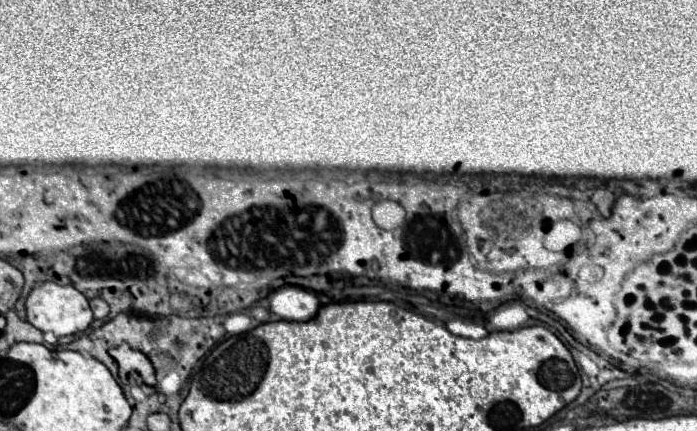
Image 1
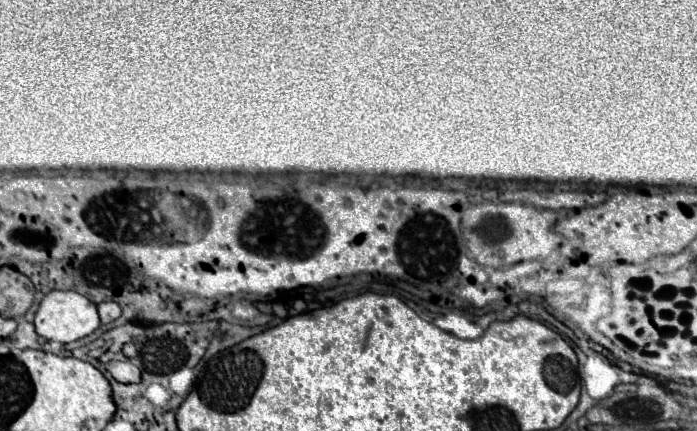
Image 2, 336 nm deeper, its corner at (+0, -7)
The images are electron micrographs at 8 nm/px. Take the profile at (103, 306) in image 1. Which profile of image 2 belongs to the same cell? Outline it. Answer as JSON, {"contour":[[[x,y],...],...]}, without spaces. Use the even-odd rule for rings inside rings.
{"contour":[[[100,302],[98,304],[98,314],[100,314],[102,324],[108,324],[108,322],[114,322],[122,314],[122,310],[116,302]]]}

